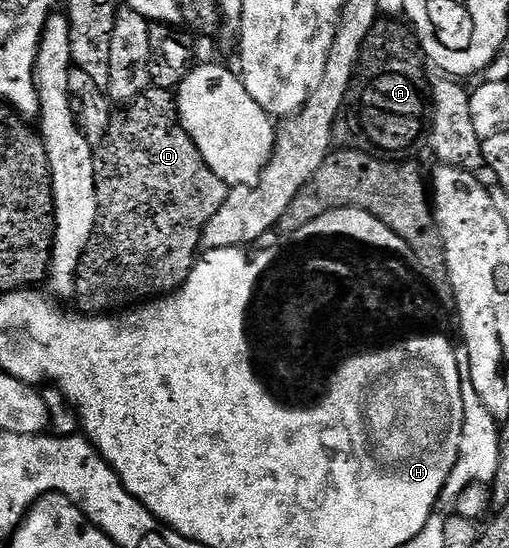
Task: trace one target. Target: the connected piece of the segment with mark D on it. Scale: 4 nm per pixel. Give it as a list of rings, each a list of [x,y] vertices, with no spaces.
[[[152,85],[123,111],[126,111],[123,115],[115,114],[111,118],[110,128],[107,129],[106,138],[101,144],[100,158],[96,163],[98,169],[98,224],[92,241],[82,258],[82,264],[78,267],[78,290],[76,292],[76,303],[79,303],[83,307],[79,308],[86,313],[114,313],[119,309],[141,304],[143,301],[154,301],[159,297],[175,294],[178,288],[185,285],[186,278],[192,273],[202,247],[202,230],[206,228],[208,221],[212,221],[212,217],[216,217],[216,209],[220,209],[220,205],[224,205],[228,190],[226,183],[220,181],[220,177],[216,177],[216,173],[212,173],[212,169],[204,161],[200,149],[196,149],[192,137],[188,137],[178,116],[174,91],[165,91]]]

